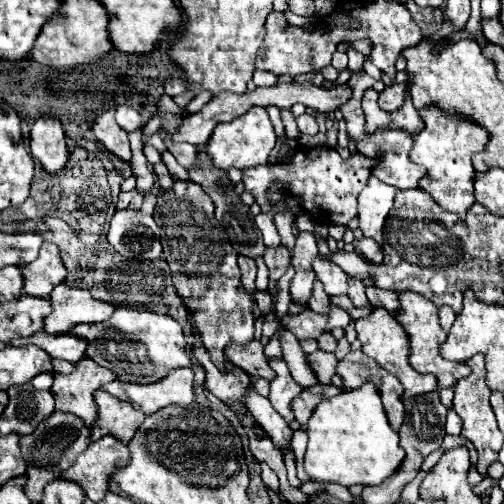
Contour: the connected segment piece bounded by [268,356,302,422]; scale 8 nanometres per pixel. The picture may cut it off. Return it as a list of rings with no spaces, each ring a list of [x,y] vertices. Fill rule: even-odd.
[[[280,356],[280,358],[270,358],[270,368],[276,372],[276,378],[272,380],[270,384],[270,396],[268,400],[272,402],[272,406],[276,408],[276,412],[286,420],[286,422],[292,422],[294,420],[294,414],[292,414],[292,398],[300,394],[300,384],[294,382],[288,366],[286,366],[286,360]]]

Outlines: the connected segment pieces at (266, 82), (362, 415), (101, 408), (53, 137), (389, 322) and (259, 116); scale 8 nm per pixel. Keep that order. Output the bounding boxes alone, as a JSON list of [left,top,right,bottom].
[[252,70,278,86],[304,384,404,486],[90,390,146,444],[30,116,70,174],[356,308,436,400],[206,106,276,170]]

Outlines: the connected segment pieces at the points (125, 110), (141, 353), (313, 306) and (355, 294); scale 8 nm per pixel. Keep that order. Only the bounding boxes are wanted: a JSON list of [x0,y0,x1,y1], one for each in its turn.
[[116,106,146,132],[72,306,192,384],[308,280,330,314],[348,278,368,306]]

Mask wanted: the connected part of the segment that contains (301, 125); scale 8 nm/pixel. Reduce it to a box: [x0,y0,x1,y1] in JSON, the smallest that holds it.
[296,114,318,134]

